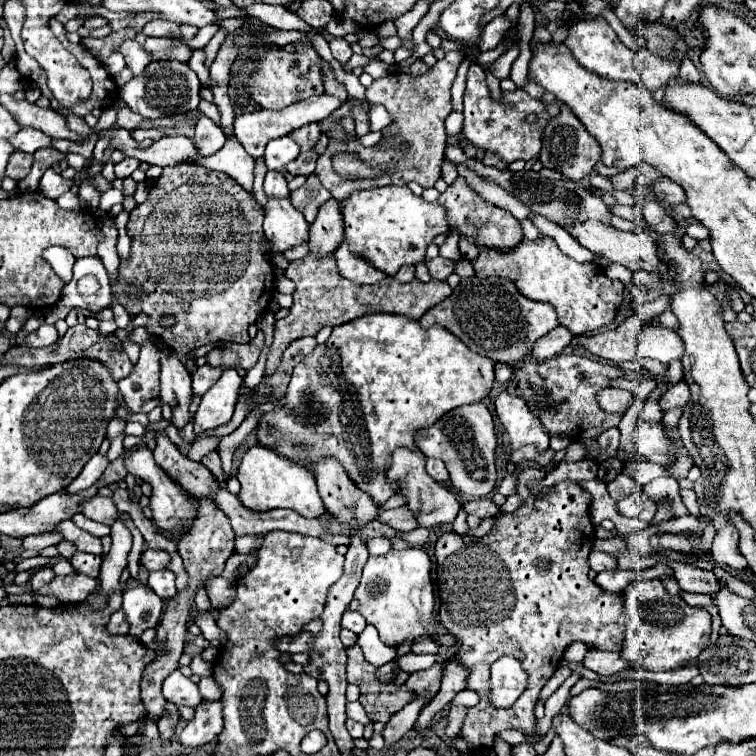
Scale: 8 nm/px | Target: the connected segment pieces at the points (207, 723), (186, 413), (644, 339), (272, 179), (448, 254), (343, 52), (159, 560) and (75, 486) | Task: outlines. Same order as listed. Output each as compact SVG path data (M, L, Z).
M202 701L200 707L196 707L194 719L182 729L180 743L188 749L198 749L214 741L222 729L224 729L222 703L220 701L212 701L212 703Z
M162 349L160 359L160 399L172 407L172 425L182 431L192 415L192 379L172 349Z
M644 325L638 335L638 351L642 357L668 365L670 361L682 357L684 345L672 329L660 325Z
M268 171L264 177L264 193L266 197L288 197L286 177L280 171Z
M449 231L445 242L439 247L439 256L454 262L458 261L461 258L458 246L460 237L457 231Z
M330 37L328 43L330 43L330 49L332 49L334 59L338 59L340 65L344 67L344 65L348 63L348 59L352 57L352 49L350 49L350 45L348 45L342 37Z
M146 549L140 557L140 563L148 569L148 571L158 571L164 569L168 565L170 555L166 551L154 551L154 549Z
M96 453L96 455L84 465L82 473L76 477L74 483L70 483L70 487L68 487L66 491L68 491L68 493L78 493L78 491L82 491L82 489L92 487L92 485L102 477L102 473L104 473L104 469L108 467L108 463L110 463L110 461L108 461L106 455Z

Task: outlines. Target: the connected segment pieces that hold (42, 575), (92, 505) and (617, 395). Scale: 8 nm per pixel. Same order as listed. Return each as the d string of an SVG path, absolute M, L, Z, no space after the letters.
M42 567L42 569L36 569L36 571L32 571L32 579L30 579L32 591L38 591L42 585L50 583L54 577L56 577L56 575L54 575L52 567Z
M96 495L96 497L82 503L82 515L110 527L116 521L118 511L116 511L116 505L114 505L114 501L110 497Z
M606 389L598 395L598 403L602 405L604 411L608 413L618 413L618 411L626 411L628 405L632 401L632 393L626 389Z

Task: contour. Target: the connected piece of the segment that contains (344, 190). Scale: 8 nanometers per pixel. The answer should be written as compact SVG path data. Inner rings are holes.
M450 51L442 61L438 61L430 73L422 77L410 77L406 73L390 73L382 79L376 79L366 89L366 99L370 103L380 103L388 109L388 113L396 119L394 125L381 130L382 139L388 136L401 136L404 145L394 149L382 149L382 147L362 147L360 141L336 141L330 139L325 152L319 156L316 162L315 174L319 177L322 185L330 191L336 200L346 199L356 189L370 189L380 185L408 185L410 181L416 181L422 187L434 187L434 183L440 179L440 165L444 161L444 147L446 147L446 131L444 121L452 113L452 99L450 99L450 87L456 77L456 69L460 61L466 55L460 51ZM336 153L354 153L362 161L370 163L372 167L388 165L388 169L376 177L376 179L342 179L332 165L332 155ZM407 153L407 154L405 154Z

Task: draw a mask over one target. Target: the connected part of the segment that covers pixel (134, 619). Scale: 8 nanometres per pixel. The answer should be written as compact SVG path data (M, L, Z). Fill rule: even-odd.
M138 585L124 591L122 609L126 611L130 633L134 637L140 637L142 631L156 627L160 623L162 607L164 607L162 599L148 585Z

